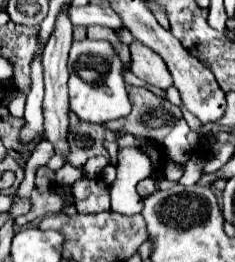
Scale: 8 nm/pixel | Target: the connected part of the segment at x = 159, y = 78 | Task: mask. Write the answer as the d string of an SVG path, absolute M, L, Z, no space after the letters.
M134 39L130 43L130 53L132 53L132 73L146 81L152 87L158 89L168 89L172 85L172 77L170 71L166 67L166 63L144 43L140 43L138 39Z

